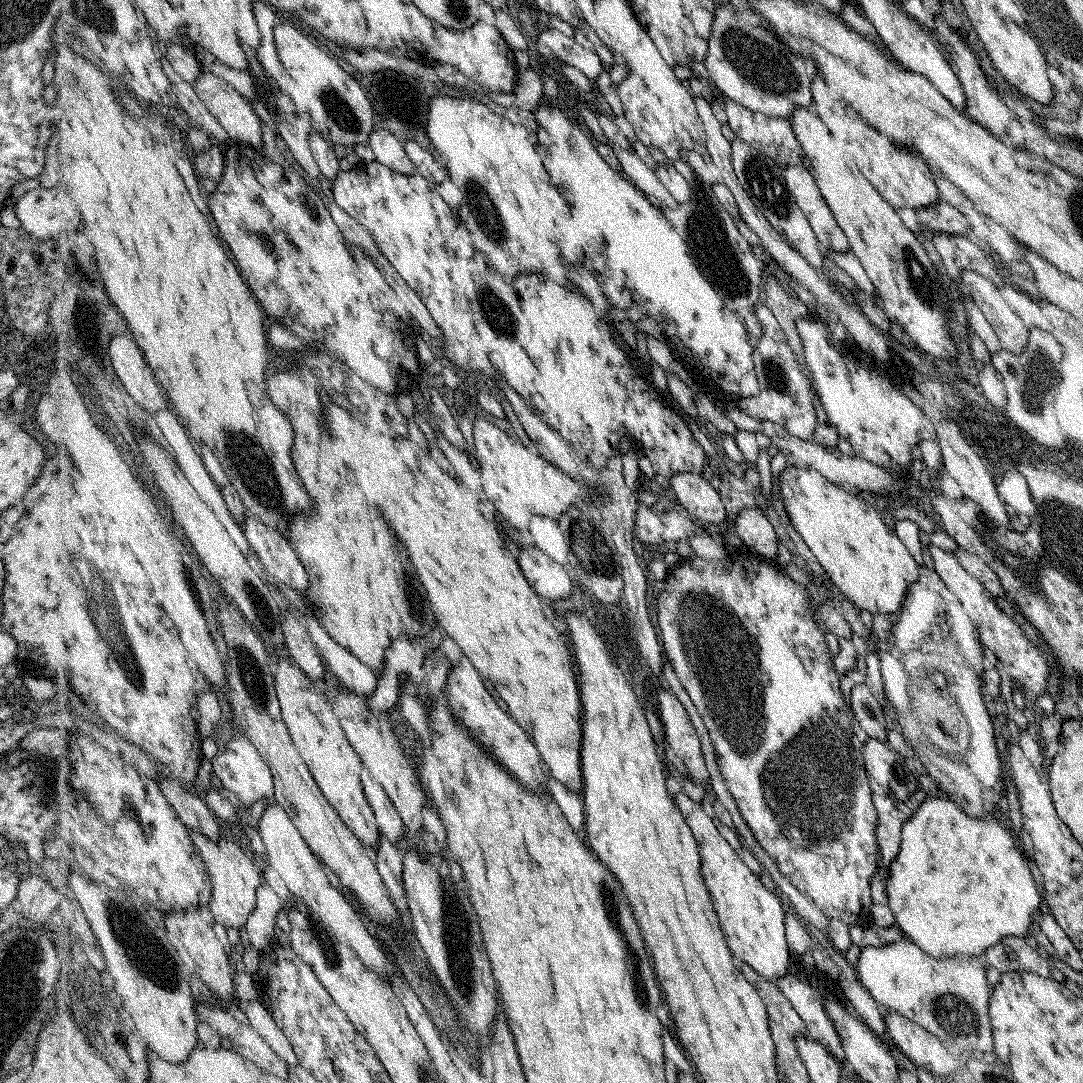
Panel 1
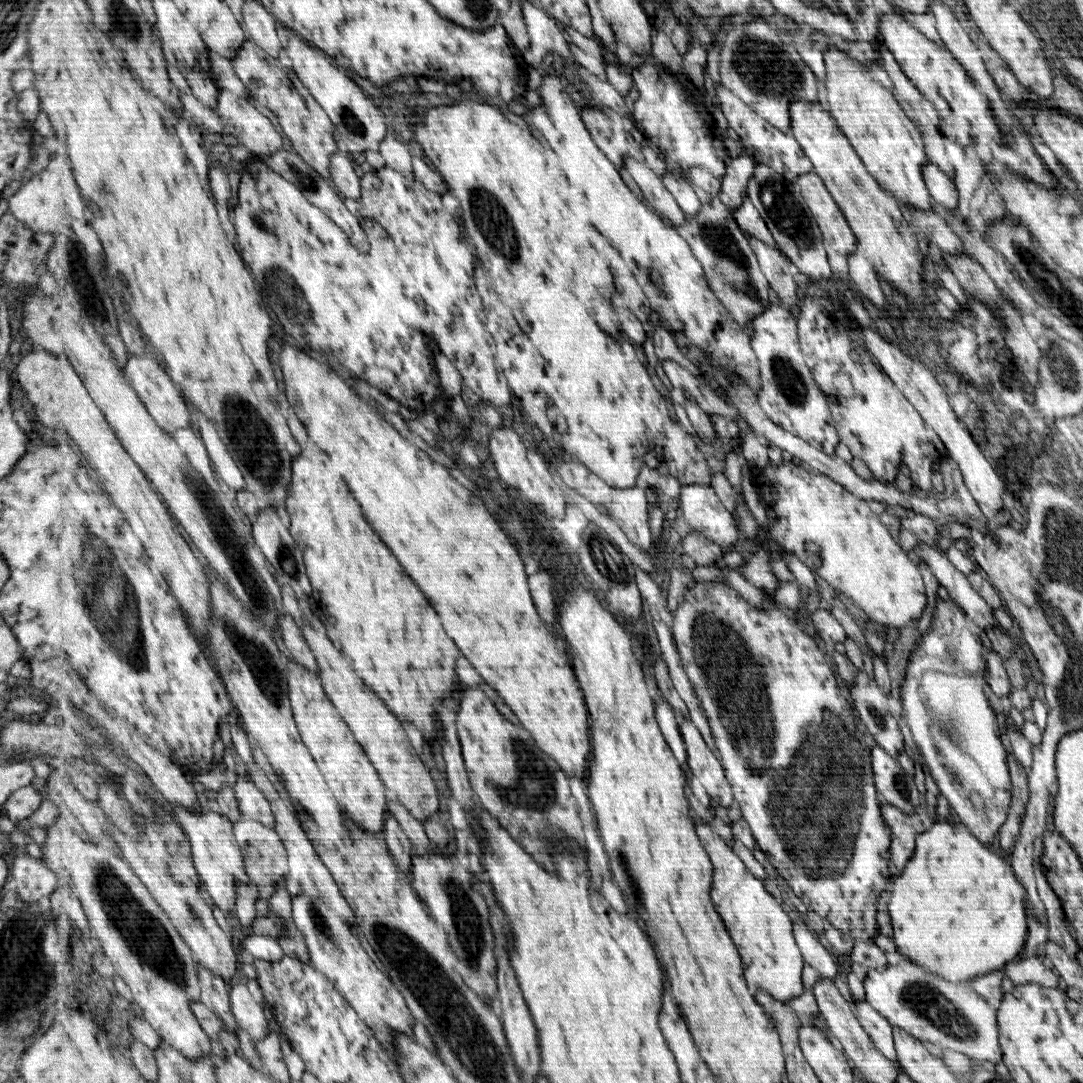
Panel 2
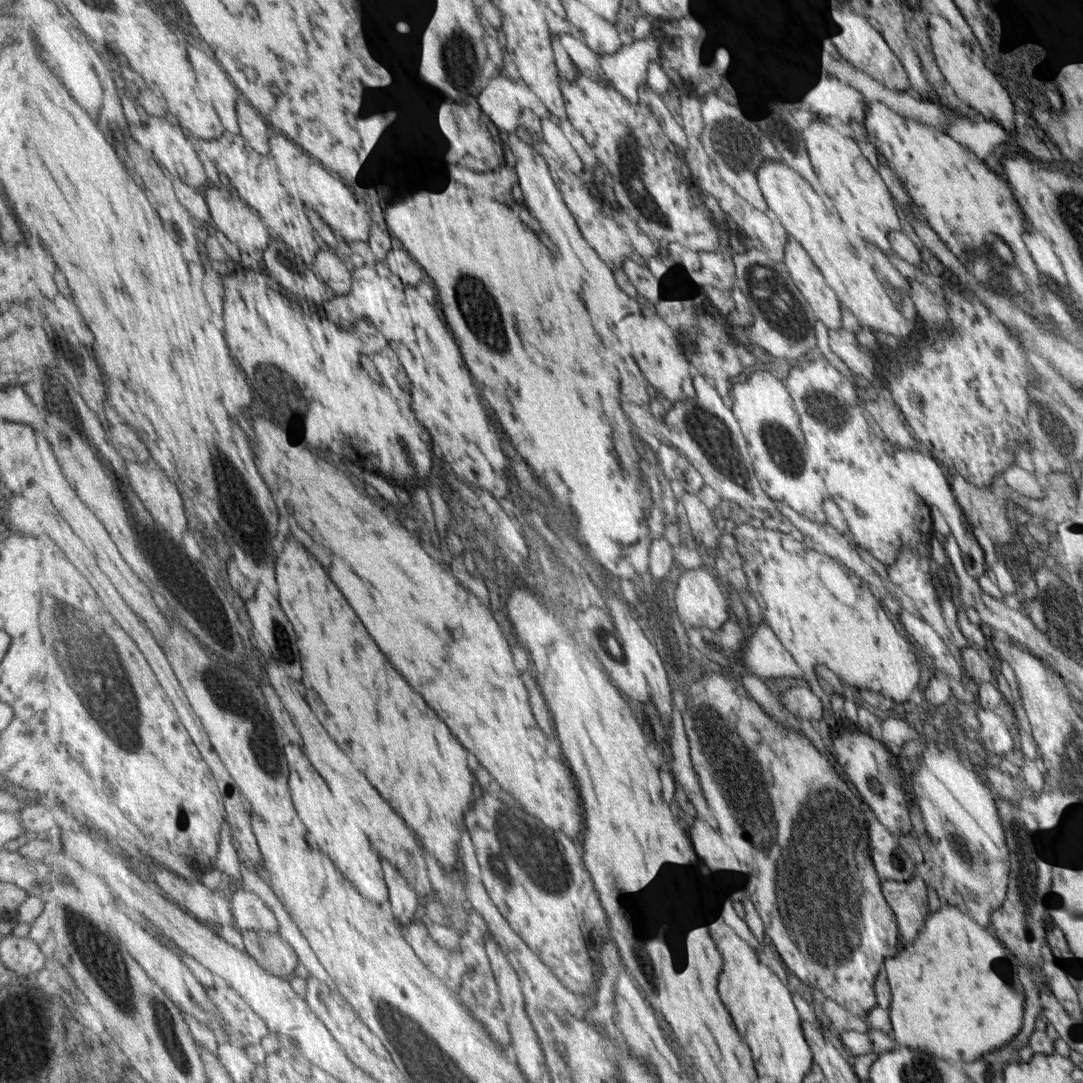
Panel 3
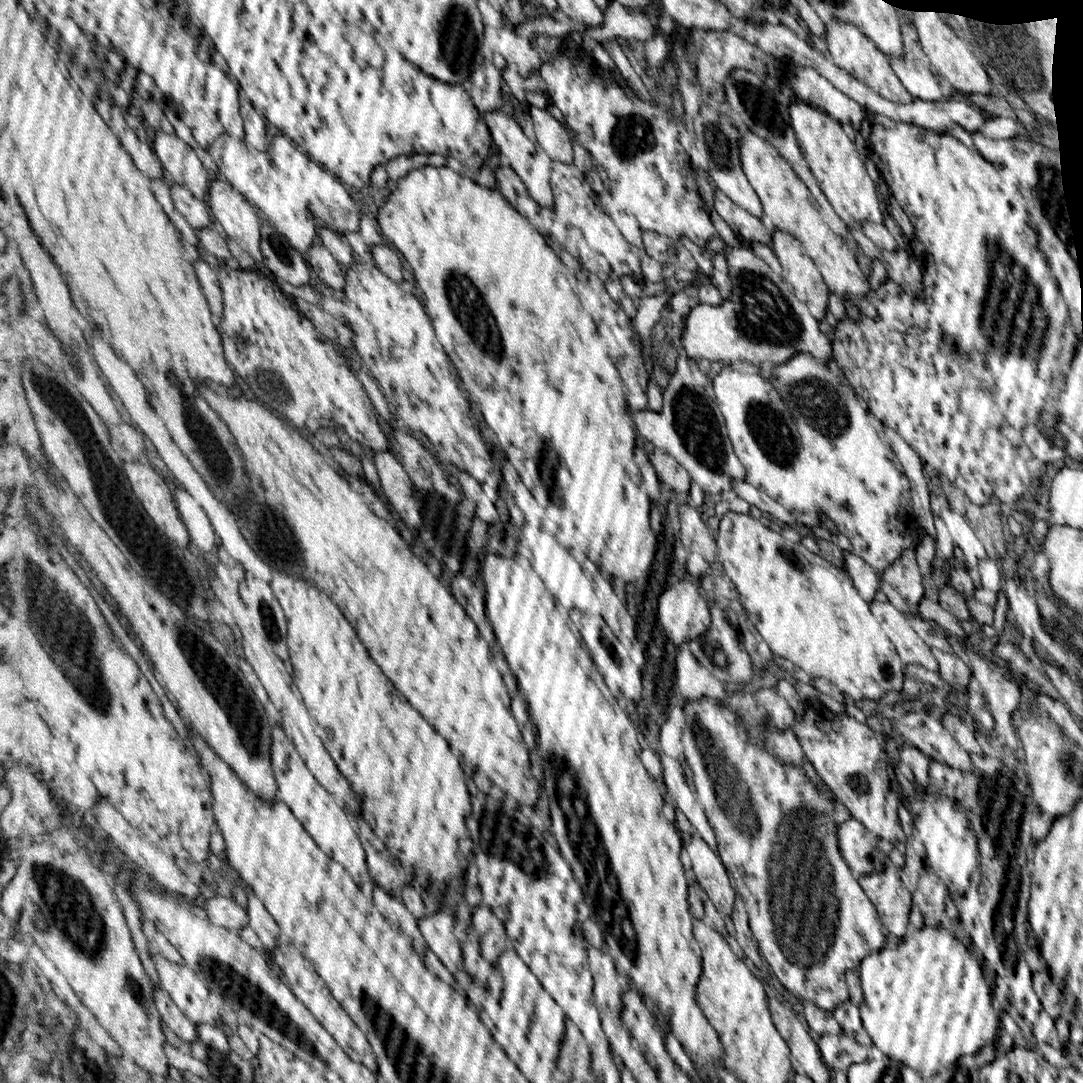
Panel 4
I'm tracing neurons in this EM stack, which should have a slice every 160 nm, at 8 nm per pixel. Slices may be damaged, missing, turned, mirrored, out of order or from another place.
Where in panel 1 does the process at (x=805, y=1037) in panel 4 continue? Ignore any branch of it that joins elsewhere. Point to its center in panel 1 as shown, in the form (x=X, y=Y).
(x=873, y=1064)

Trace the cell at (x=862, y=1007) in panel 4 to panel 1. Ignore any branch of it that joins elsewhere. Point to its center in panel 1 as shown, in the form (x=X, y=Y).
(x=961, y=886)

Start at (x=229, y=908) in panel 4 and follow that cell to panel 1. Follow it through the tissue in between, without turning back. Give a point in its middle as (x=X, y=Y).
(x=241, y=768)

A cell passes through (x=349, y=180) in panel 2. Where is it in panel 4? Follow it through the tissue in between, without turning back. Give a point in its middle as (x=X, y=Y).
(x=321, y=259)

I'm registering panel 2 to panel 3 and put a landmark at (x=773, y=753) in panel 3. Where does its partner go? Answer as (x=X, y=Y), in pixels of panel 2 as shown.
(x=784, y=687)

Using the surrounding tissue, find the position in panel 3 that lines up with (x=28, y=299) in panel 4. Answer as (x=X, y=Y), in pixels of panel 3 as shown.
(x=50, y=321)

